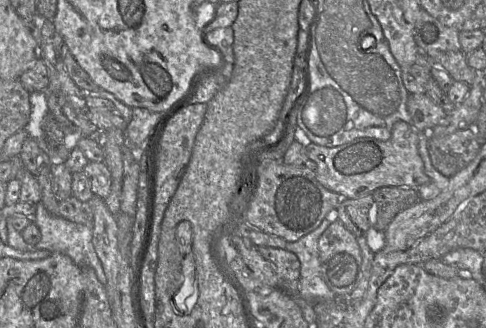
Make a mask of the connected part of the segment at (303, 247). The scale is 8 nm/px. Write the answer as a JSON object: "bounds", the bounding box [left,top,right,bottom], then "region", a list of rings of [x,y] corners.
{"bounds":[284,219,337,303],"region":[[[323,219],[316,229],[297,241],[287,242],[284,247],[285,250],[296,254],[299,259],[299,296],[311,303],[315,301],[332,300],[337,297],[321,277],[318,252],[319,238],[330,224],[330,221]]]}

